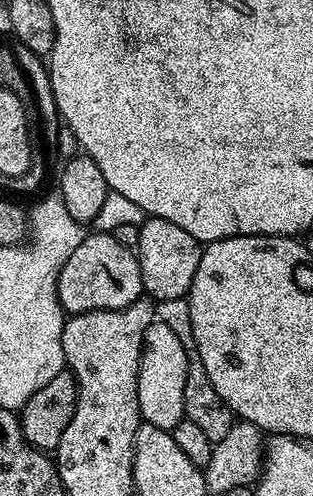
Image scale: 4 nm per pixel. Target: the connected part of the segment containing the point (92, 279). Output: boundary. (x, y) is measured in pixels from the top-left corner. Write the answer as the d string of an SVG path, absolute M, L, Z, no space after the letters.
M112 233L86 234L79 249L67 257L57 282L57 296L61 310L69 315L103 309L123 309L142 298L141 270L135 251L121 245Z

